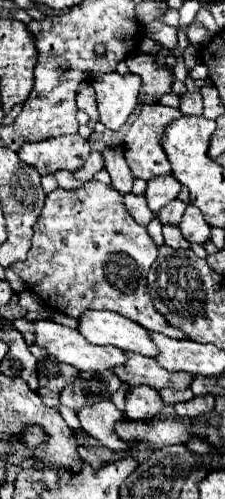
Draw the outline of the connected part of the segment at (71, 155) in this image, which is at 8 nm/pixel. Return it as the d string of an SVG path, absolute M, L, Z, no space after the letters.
M70 134L34 144L24 144L18 150L18 156L22 162L32 164L44 176L58 170L74 172L84 164L84 160L88 160L90 152L92 148L86 138L82 138L80 134Z

